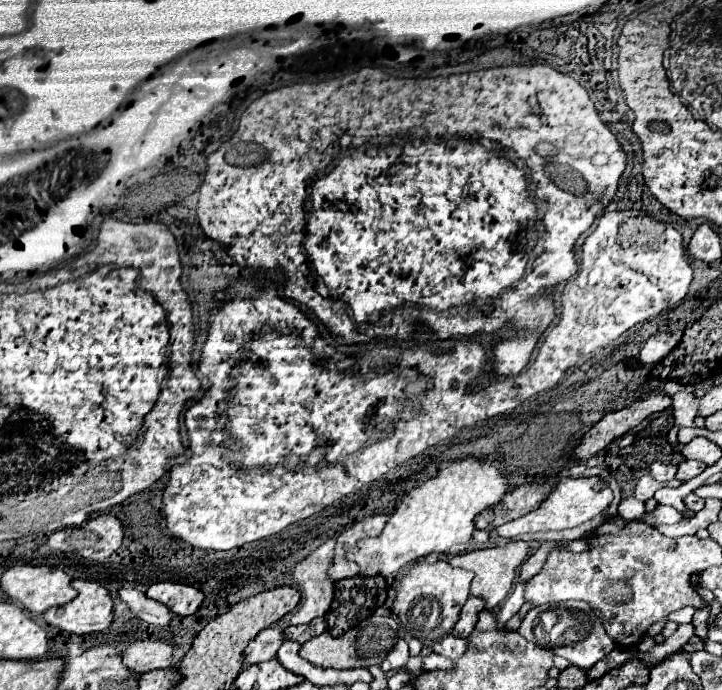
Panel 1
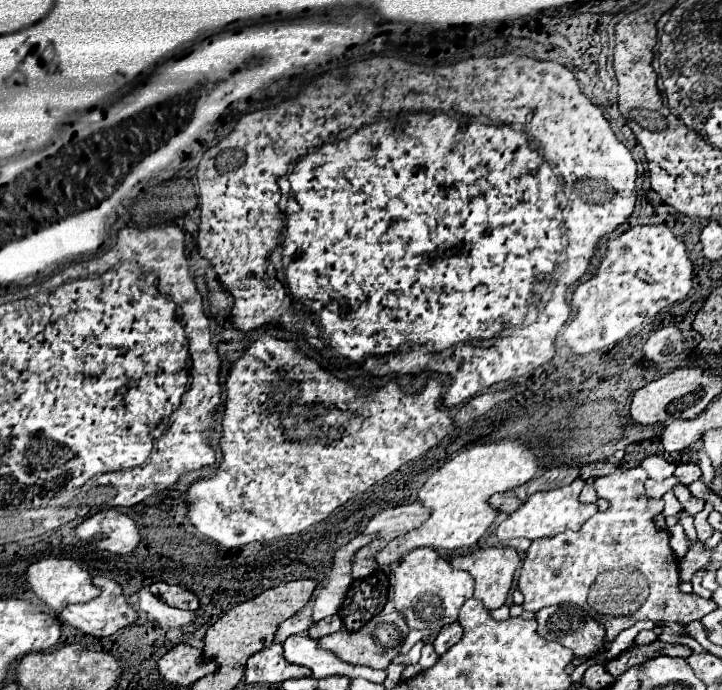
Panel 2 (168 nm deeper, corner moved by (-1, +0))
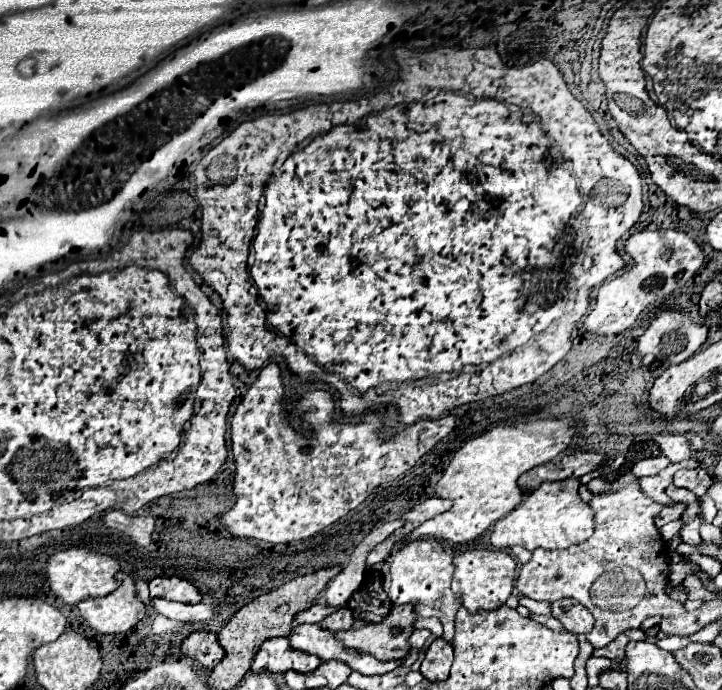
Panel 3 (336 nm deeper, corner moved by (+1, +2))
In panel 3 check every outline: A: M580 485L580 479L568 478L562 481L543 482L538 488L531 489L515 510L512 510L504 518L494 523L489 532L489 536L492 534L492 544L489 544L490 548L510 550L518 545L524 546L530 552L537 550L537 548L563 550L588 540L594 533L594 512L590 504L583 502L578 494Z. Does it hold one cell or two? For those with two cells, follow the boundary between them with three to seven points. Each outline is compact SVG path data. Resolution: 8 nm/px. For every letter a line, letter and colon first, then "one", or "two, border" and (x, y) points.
A: one

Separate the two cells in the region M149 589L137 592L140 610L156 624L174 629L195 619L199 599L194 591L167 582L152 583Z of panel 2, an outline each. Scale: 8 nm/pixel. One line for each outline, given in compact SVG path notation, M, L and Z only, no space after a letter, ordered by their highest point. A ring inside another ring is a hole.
M167 582L152 583L150 593L157 599L162 599L167 606L195 611L199 608L199 599L194 591L180 585L170 585Z
M140 590L137 594L140 596L140 610L162 627L174 629L195 619L195 611L167 606L162 599L157 599L148 590Z

